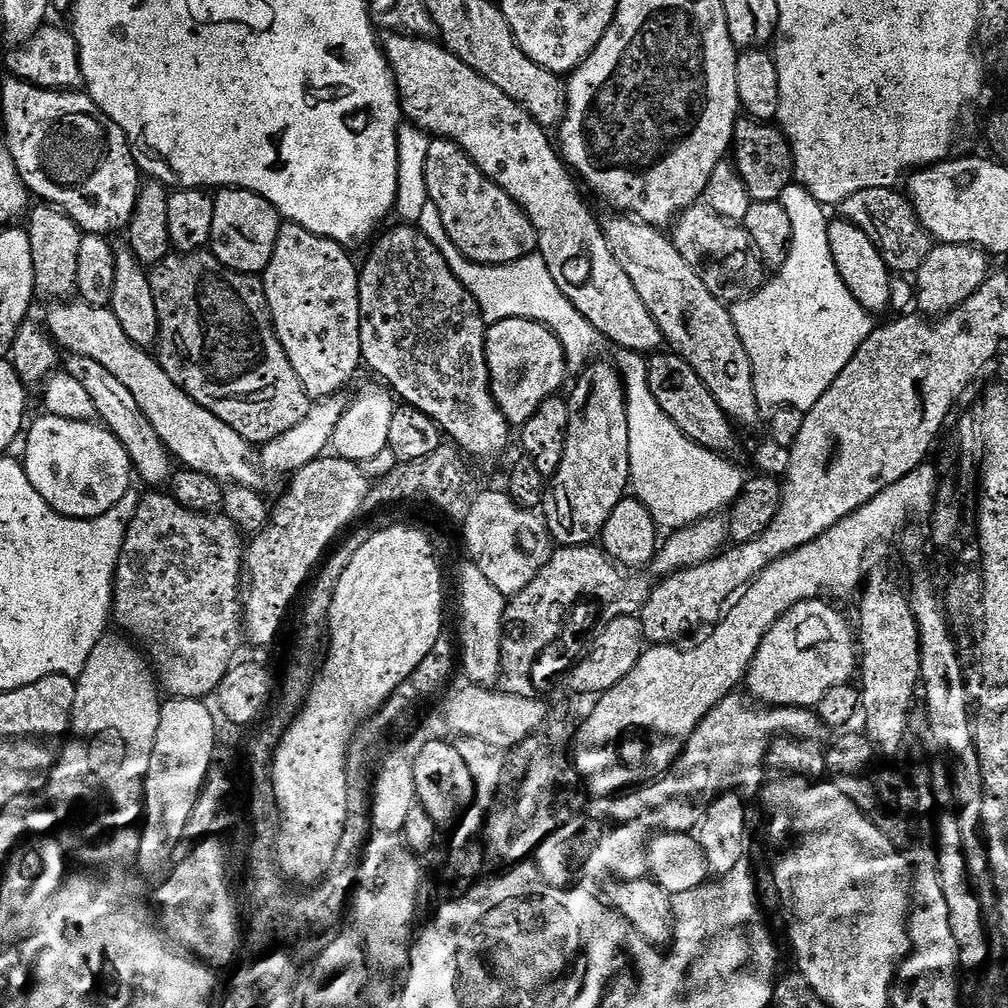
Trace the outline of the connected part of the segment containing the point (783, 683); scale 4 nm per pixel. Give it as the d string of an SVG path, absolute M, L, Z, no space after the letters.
M823 599L803 600L770 626L748 667L746 692L764 706L815 709L826 690L849 683L858 672L854 630Z

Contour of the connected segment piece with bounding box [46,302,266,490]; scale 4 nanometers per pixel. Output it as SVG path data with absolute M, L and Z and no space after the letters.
M56 302L49 308L52 309L48 312L46 327L57 345L65 353L92 358L98 362L98 366L110 370L110 374L114 374L114 378L118 378L118 382L130 390L131 396L138 402L138 410L142 410L142 414L146 414L146 422L154 426L154 434L162 438L169 453L183 467L198 470L225 485L241 484L243 487L263 489L266 473L254 459L248 441L230 430L222 418L198 406L194 398L170 382L170 374L162 370L155 355L126 338L126 330L118 326L118 318L114 318L111 307L99 308L83 302Z

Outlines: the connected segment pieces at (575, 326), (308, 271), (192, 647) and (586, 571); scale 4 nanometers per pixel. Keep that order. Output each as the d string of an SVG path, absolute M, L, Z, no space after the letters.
M424 202L420 208L418 229L438 248L458 282L476 299L485 321L522 318L544 324L558 338L568 363L568 371L572 374L584 371L601 355L599 352L606 348L603 334L594 330L594 326L590 326L590 322L586 322L586 318L578 314L570 298L566 298L566 294L558 290L558 282L554 282L540 255L523 256L509 264L475 264L472 260L466 260L456 249L450 234L446 234L446 226L442 226L442 214L438 214L438 206L431 202Z
M291 222L281 223L280 233L278 234L278 242L274 246L274 254L267 268L262 273L264 282L264 293L268 299L268 313L272 316L272 325L276 331L278 342L282 342L282 350L286 350L286 354L290 358L290 366L294 366L294 374L298 374L298 382L302 382L302 386L306 390L306 394L313 401L325 400L328 396L335 396L341 393L344 387L352 380L352 375L356 371L361 370L362 361L359 344L359 278L358 264L348 257L349 249L345 245L338 243L337 240L327 240L324 236L314 234L310 230L306 230L302 226Z
M164 490L149 492L152 492L149 496L141 495L120 547L116 577L112 582L110 616L114 624L125 628L120 630L146 653L159 687L169 697L181 700L208 698L217 691L237 659L240 640L242 644L242 632L238 627L242 588L236 585L236 575L239 572L241 575L244 568L246 540L236 523L226 515L190 510Z
M595 543L557 547L535 578L516 596L507 597L504 637L500 647L499 691L519 696L537 695L531 680L534 664L539 662L539 656L548 647L561 639L560 631L565 631L566 617L585 598L599 601L603 605L603 615L608 618L639 613L654 585L652 580L640 575L644 574L629 575L621 570Z

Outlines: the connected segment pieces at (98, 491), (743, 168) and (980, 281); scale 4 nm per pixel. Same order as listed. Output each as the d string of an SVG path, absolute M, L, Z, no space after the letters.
M40 414L33 424L31 421L30 432L31 428L32 440L23 441L22 463L34 490L54 511L93 520L98 514L106 514L133 487L134 469L128 452L103 424Z
M740 118L736 121L736 129L732 135L732 147L730 149L731 163L736 166L736 173L746 182L746 190L754 202L770 202L779 200L783 190L788 184L793 183L792 148L787 136L775 123L761 122L751 118Z
M937 243L930 254L926 254L926 262L922 262L922 266L914 273L915 307L928 318L939 318L946 312L953 312L966 302L966 298L970 298L970 294L974 294L988 281L988 260L990 261L989 253L983 252L981 248L973 248L971 244Z

